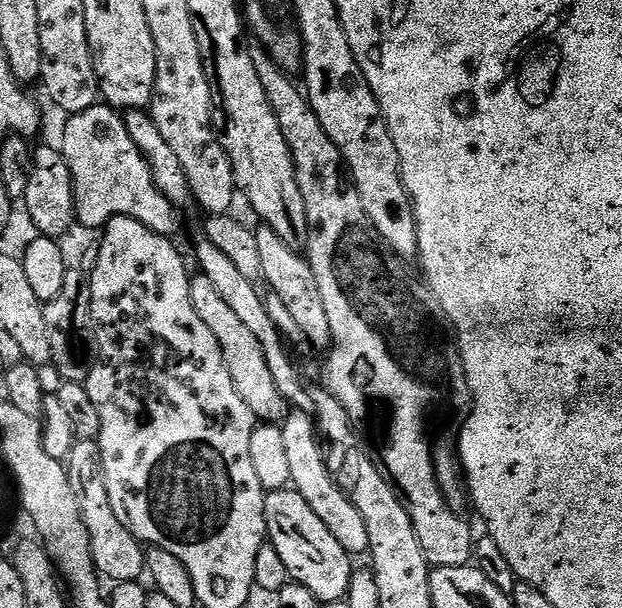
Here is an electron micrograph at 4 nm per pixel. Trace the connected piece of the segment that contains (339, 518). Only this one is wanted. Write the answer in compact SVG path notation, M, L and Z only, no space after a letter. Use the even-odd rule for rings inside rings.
M290 412L283 421L283 443L287 443L287 459L291 462L292 488L307 499L307 503L327 523L327 527L339 539L339 543L345 548L346 553L369 553L369 535L365 526L365 519L353 502L345 496L343 490L337 486L331 469L325 466L325 457L317 446L315 436L315 425L305 413ZM310 421L310 422L309 422Z

